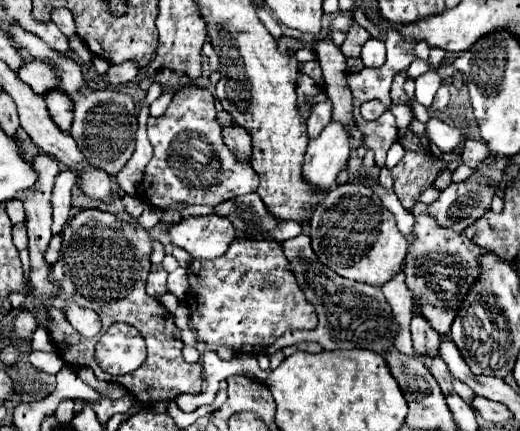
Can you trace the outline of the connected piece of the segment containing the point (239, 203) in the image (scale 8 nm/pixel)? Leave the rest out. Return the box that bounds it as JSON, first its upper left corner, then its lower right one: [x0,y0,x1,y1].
[214,193,282,237]

